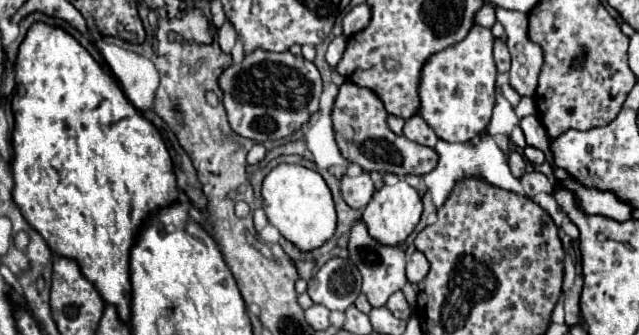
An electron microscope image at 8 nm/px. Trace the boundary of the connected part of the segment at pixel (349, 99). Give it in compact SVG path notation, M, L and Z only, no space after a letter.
M345 81L339 87L339 95L335 99L333 107L333 127L337 135L337 145L341 147L341 153L351 161L357 163L363 171L389 171L395 175L427 175L437 165L437 151L419 143L413 143L405 139L403 135L393 133L387 127L387 111L381 103L381 99L365 87L353 85L351 81Z

